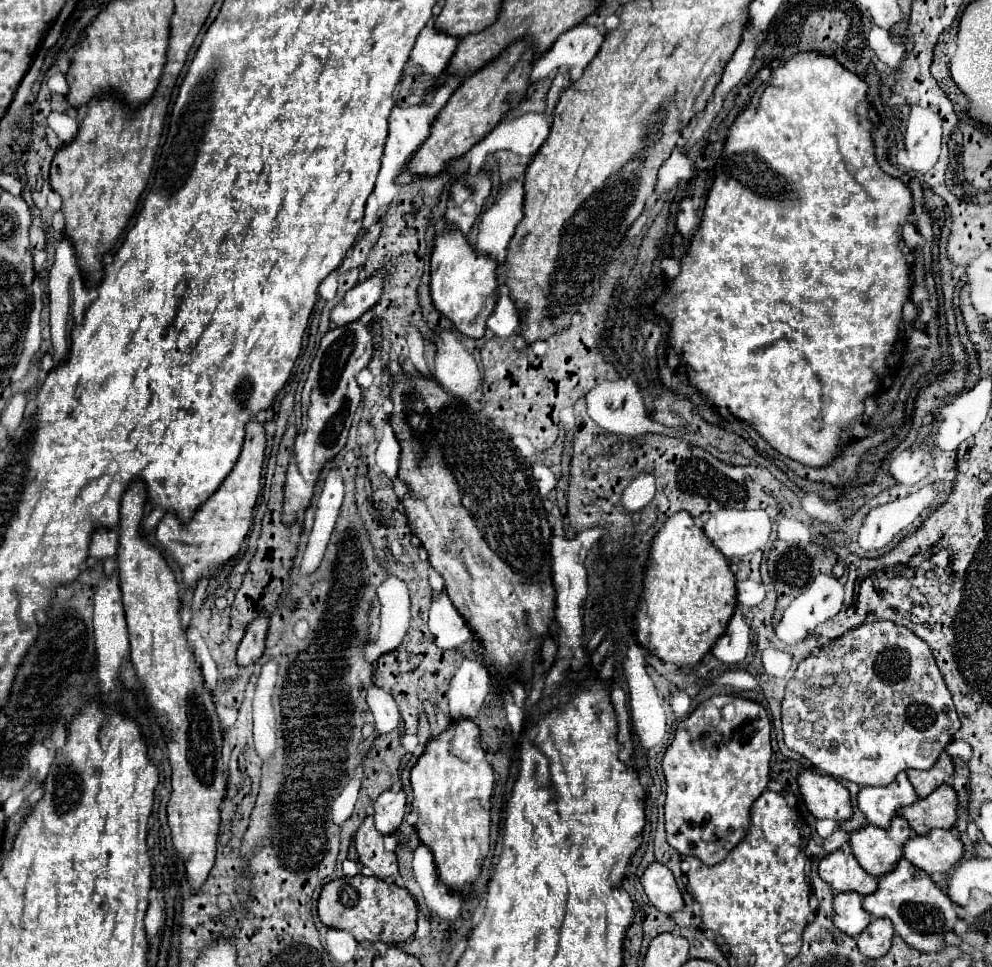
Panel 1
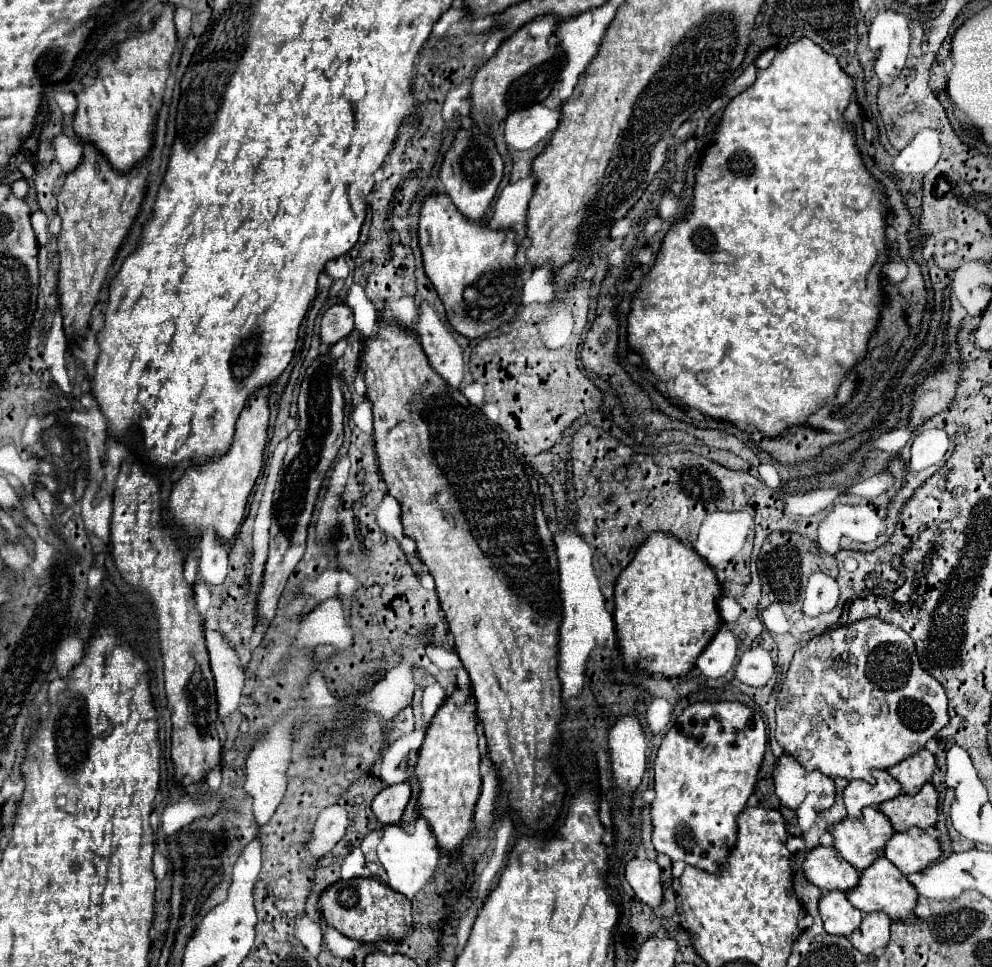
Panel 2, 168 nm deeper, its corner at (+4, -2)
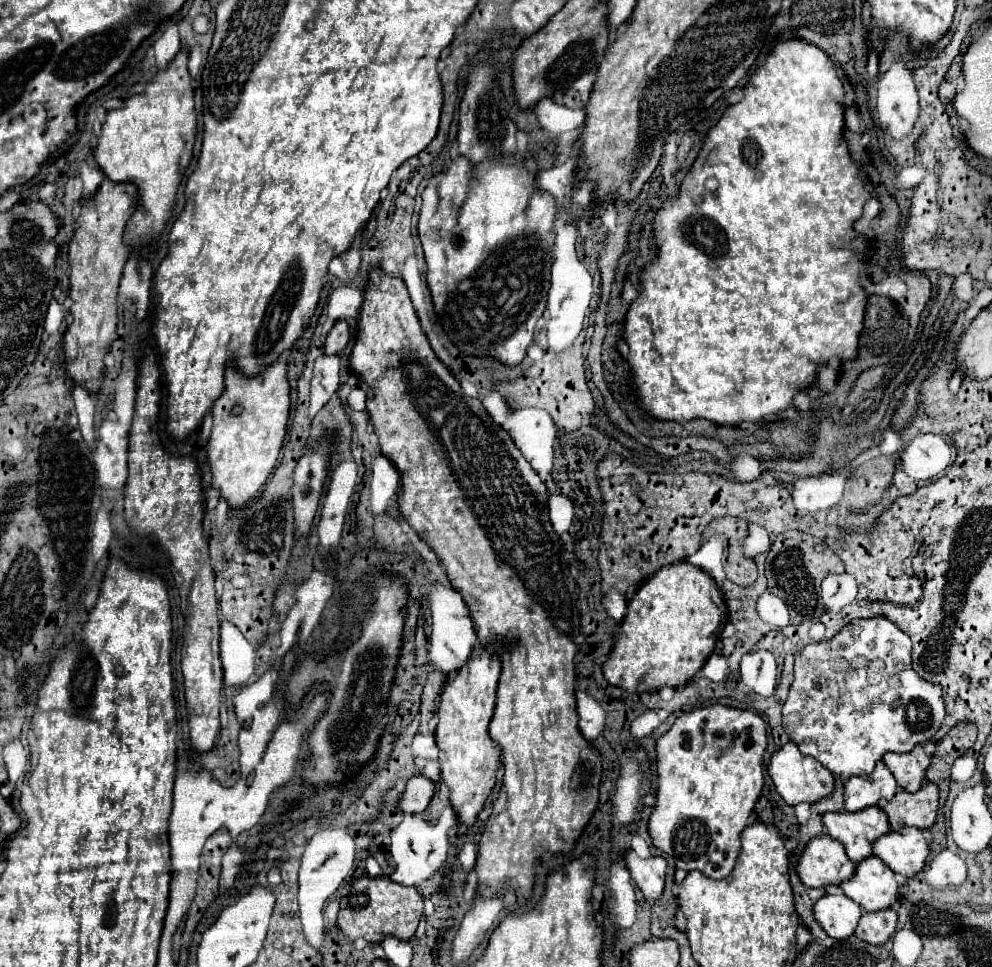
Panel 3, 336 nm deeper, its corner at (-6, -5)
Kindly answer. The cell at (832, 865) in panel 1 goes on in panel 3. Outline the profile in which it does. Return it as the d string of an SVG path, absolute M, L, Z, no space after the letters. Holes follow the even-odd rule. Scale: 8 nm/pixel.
M821 835L811 839L797 863L797 875L807 887L827 887L839 885L849 879L855 871L855 865L845 853L841 841Z

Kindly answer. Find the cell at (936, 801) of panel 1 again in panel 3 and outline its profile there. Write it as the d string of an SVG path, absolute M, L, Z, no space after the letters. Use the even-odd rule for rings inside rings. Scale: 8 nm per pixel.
M933 783L921 785L917 793L899 791L895 799L877 803L889 819L891 829L901 829L905 825L917 827L917 829L929 829L935 823L937 809L939 809L939 789Z

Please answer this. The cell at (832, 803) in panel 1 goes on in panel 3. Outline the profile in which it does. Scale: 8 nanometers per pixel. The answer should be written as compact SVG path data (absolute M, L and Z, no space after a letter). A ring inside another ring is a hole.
M789 741L779 751L773 753L767 771L777 787L777 793L787 801L787 805L793 805L793 807L803 801L815 803L819 799L831 795L831 791L833 791L833 775L825 767L821 767L821 763L817 763L815 759L809 759L809 755L801 755L801 751L797 749L797 745L793 741Z

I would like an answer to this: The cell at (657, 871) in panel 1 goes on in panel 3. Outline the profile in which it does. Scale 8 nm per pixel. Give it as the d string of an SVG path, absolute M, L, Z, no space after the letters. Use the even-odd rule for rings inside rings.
M627 849L623 861L631 873L631 879L637 883L637 887L643 891L643 895L653 901L659 899L663 893L663 885L665 885L667 861L659 855L641 859L641 857L637 857L637 853L633 849Z

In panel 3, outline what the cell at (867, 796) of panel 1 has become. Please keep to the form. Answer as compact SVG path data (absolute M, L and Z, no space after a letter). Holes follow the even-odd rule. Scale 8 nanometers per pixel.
M877 763L869 775L855 775L845 781L845 809L859 811L877 805L879 799L893 799L899 785L885 763Z

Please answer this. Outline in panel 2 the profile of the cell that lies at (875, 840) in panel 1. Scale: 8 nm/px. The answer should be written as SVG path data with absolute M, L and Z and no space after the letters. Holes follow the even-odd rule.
M865 808L863 810L863 818L859 820L843 820L841 824L835 824L829 830L835 838L835 848L837 852L859 872L863 872L865 868L869 868L877 858L883 856L883 848L887 846L887 840L895 834L891 822L887 820L887 816L883 816L883 812L879 812L877 808Z

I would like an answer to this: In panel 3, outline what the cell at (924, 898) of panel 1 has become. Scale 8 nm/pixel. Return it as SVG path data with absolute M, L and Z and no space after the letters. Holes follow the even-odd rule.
M867 857L855 865L853 877L839 883L839 887L845 897L853 899L865 911L889 909L899 899L897 875L875 857Z

